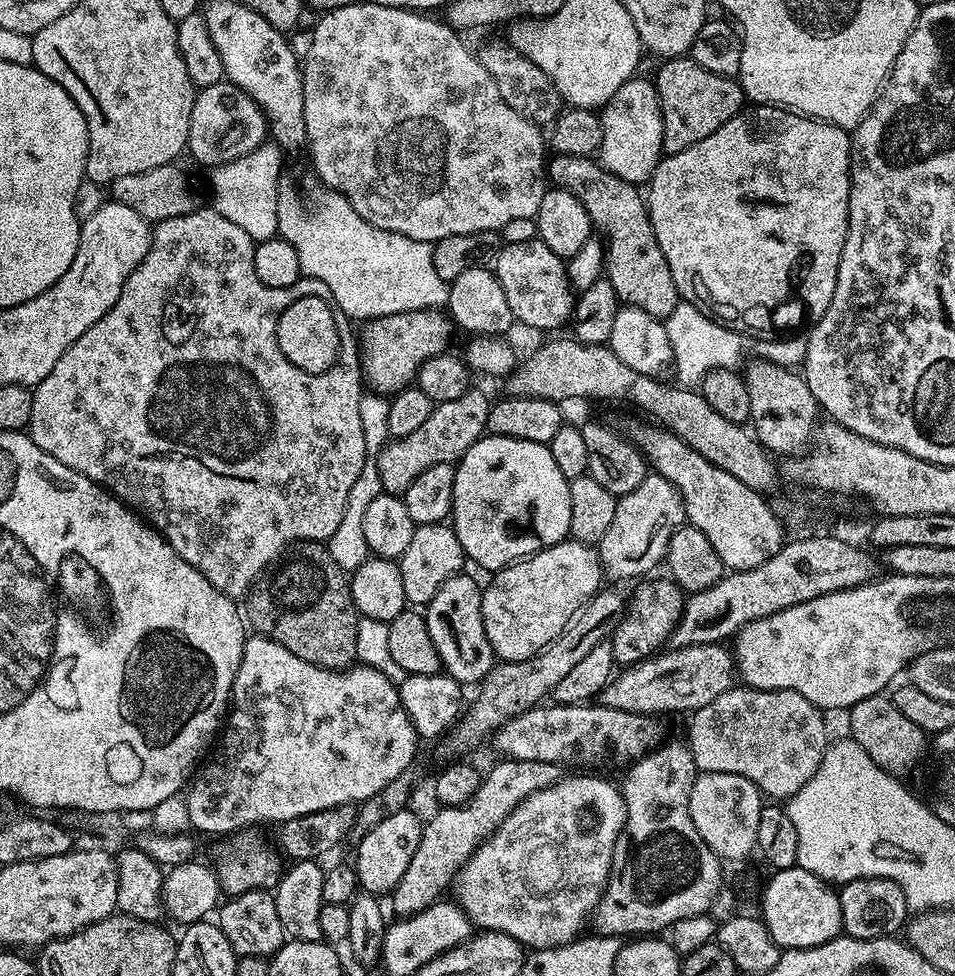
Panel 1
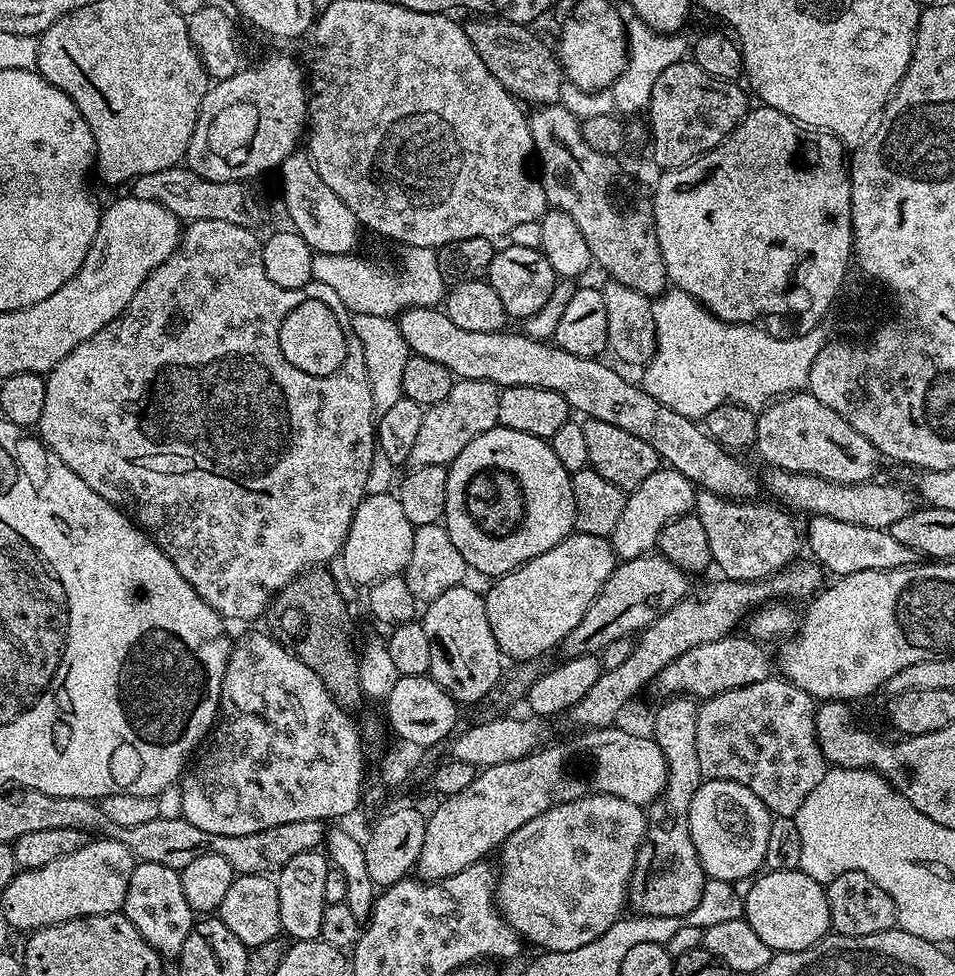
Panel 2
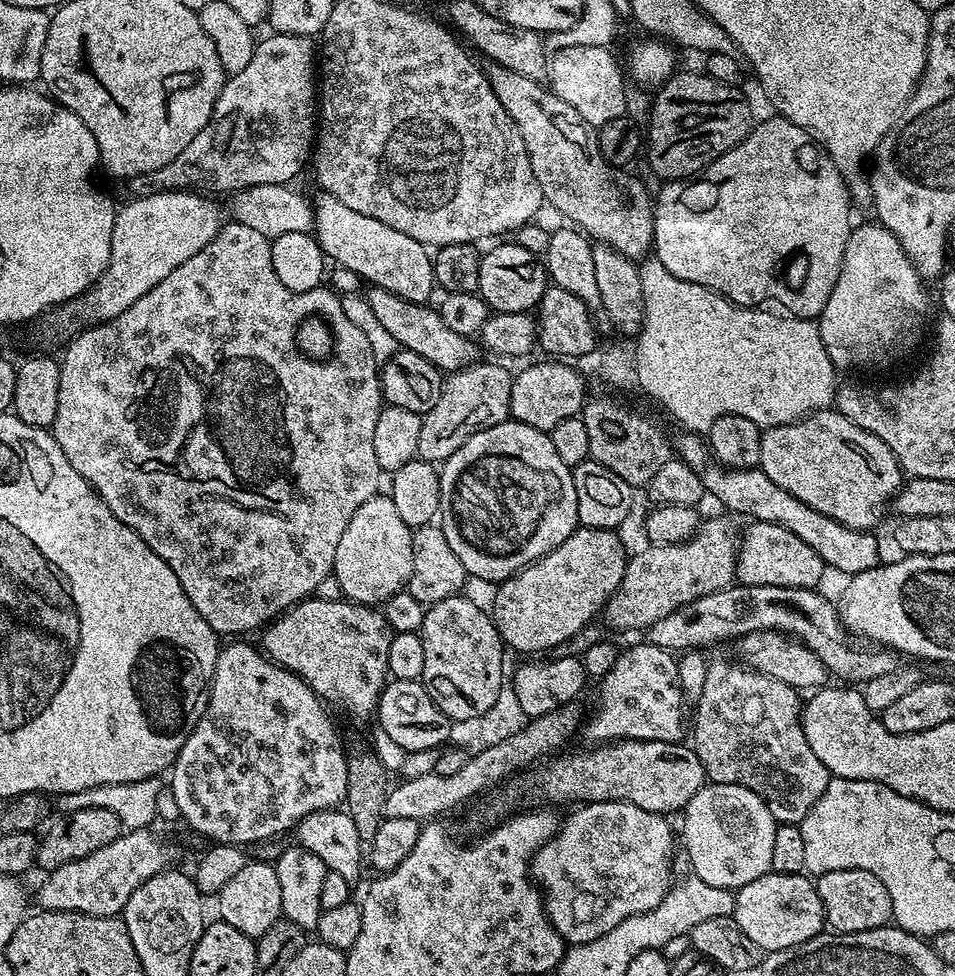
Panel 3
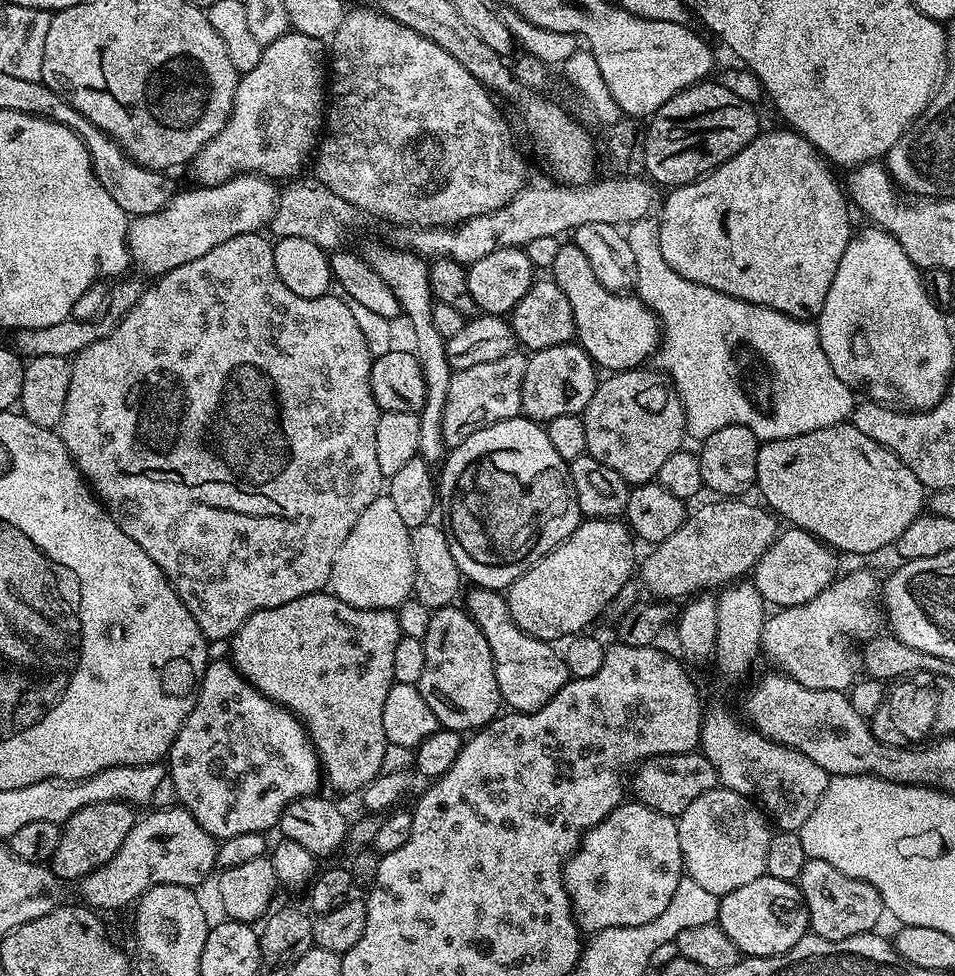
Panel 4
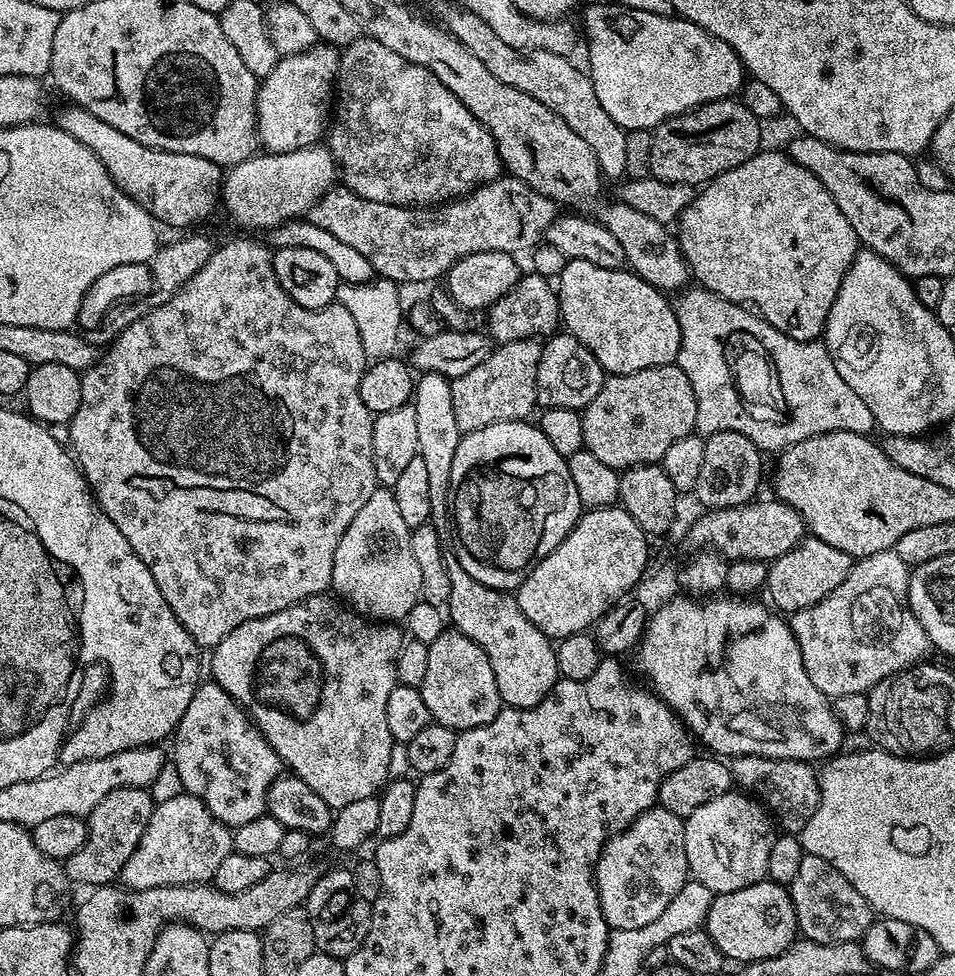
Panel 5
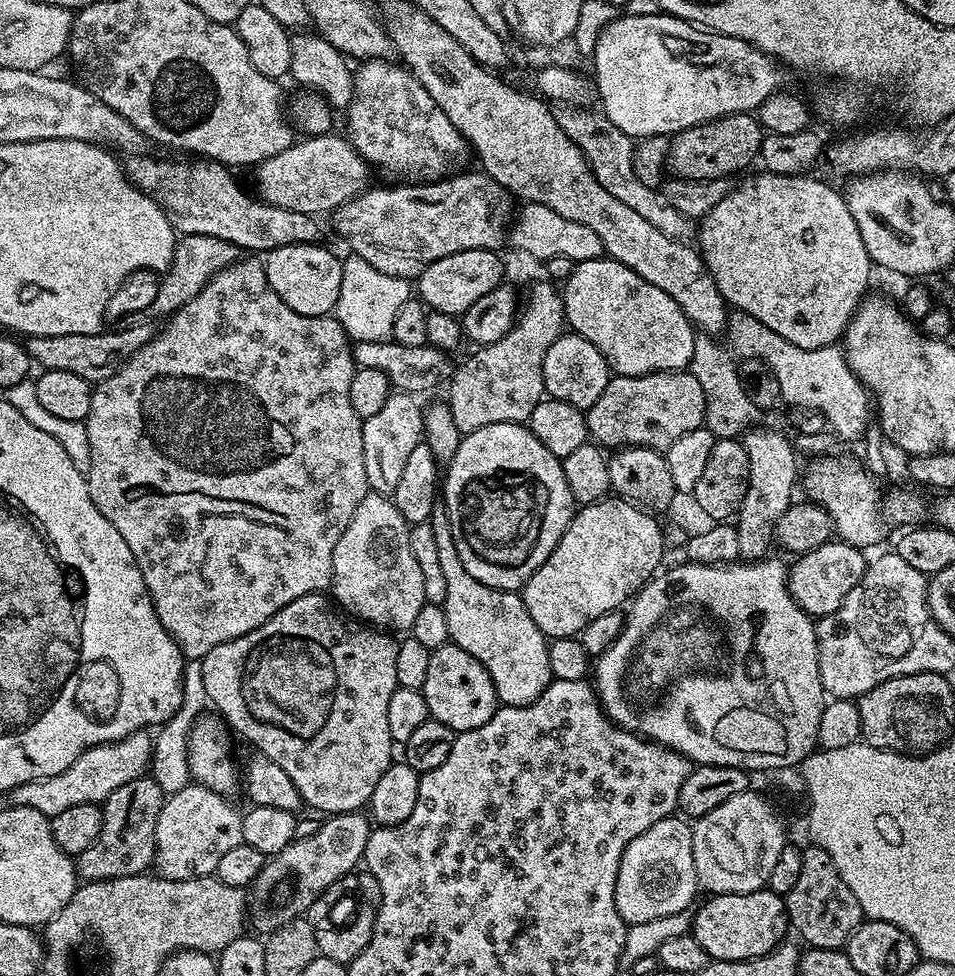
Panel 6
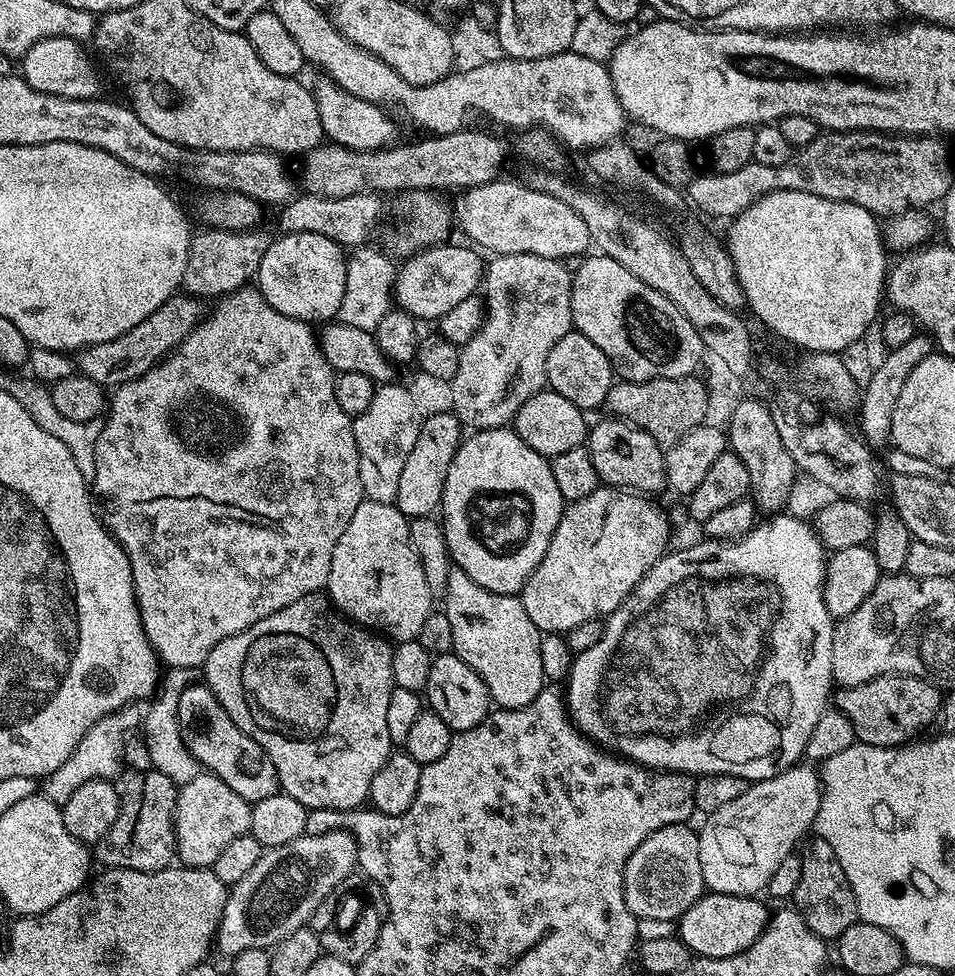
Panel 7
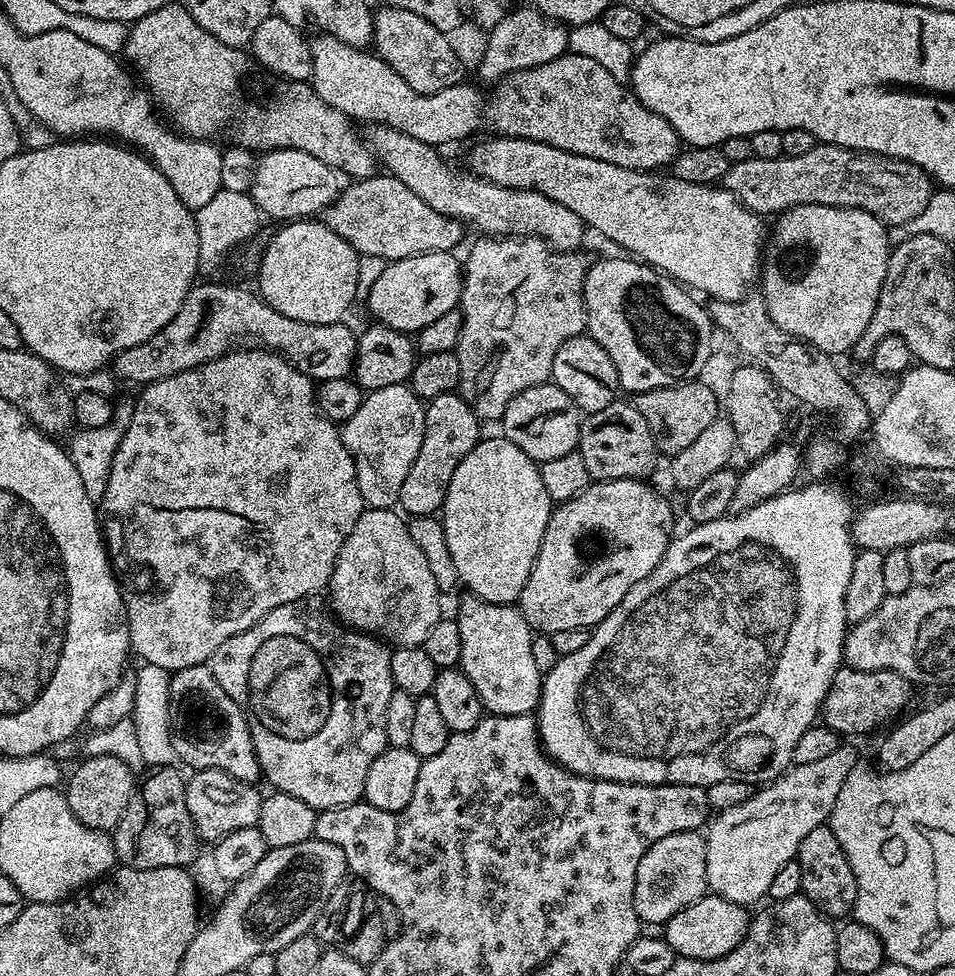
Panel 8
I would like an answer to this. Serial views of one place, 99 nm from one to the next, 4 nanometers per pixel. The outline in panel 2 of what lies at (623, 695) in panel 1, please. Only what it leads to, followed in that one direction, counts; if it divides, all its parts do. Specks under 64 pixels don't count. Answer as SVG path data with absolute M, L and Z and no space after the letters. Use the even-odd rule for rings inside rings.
M726 635L717 641L706 642L704 645L694 646L680 657L674 658L665 669L656 675L654 684L662 691L668 692L669 697L681 694L693 698L707 698L717 696L726 690L734 690L742 686L750 686L754 682L769 679L774 672L774 664L768 661L764 653L765 645L747 635Z

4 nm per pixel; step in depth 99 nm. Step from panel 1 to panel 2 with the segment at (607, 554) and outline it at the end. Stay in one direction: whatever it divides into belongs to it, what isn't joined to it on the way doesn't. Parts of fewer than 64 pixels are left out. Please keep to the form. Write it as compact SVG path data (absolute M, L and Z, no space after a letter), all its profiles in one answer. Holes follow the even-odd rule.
M667 466L656 469L646 482L627 493L618 526L614 526L610 537L612 548L620 560L633 560L651 553L656 548L656 539L674 518L689 515L696 506L696 485L689 482L678 470Z

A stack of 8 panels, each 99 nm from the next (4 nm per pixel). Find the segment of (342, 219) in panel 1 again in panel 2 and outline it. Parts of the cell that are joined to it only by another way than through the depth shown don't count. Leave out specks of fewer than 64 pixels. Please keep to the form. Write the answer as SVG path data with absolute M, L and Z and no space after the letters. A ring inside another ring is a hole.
M408 248L398 272L390 272L355 253L322 255L312 259L312 277L334 291L335 301L351 315L369 314L397 317L410 308L432 308L443 303L446 285L438 271L436 251L433 248Z

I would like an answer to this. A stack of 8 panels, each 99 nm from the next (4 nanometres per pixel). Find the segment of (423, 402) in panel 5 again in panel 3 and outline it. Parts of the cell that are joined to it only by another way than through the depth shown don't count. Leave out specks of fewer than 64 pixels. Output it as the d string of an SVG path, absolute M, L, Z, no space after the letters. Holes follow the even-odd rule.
M321 191L320 197L314 200L314 235L333 265L345 268L363 278L373 288L390 290L398 298L406 298L406 302L415 304L428 304L431 301L432 288L437 287L436 279L432 273L433 253L425 244L410 238L410 234L402 234L398 230L386 226L386 222L378 222L378 218L366 218L366 214L358 214L358 210L350 210L346 202L338 202L329 192Z

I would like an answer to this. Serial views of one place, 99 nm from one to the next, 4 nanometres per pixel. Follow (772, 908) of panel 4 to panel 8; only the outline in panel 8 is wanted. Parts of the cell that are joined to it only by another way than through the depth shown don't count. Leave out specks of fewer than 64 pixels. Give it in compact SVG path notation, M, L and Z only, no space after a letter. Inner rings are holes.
M706 894L698 902L678 910L664 925L663 940L686 960L713 960L730 954L746 938L750 912L745 905L735 904L715 894Z

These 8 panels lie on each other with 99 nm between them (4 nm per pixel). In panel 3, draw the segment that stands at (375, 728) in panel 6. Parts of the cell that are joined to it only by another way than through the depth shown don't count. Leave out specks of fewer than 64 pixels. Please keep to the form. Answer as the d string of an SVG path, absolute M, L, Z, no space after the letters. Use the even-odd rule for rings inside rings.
M309 598L293 604L288 611L280 613L271 621L262 632L264 635L262 651L278 666L290 670L295 676L302 677L321 700L329 705L337 704L338 707L344 708L345 714L350 719L356 720L359 716L368 715L371 717L376 711L376 703L380 701L380 691L389 679L386 654L390 654L390 642L394 635L392 628L379 607L354 604L344 598L316 599Z

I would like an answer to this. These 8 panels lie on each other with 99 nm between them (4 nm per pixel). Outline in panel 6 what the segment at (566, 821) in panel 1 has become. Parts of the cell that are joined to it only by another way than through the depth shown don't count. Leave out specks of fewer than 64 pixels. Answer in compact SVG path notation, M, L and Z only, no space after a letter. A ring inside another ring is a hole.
M676 814L662 818L626 846L614 886L614 906L618 906L625 925L654 922L654 918L685 911L692 906L696 892L692 824L687 819Z

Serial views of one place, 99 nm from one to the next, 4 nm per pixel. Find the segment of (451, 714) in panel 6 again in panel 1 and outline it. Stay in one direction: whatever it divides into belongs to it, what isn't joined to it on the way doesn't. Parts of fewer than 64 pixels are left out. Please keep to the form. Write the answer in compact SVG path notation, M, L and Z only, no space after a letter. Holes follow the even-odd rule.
M467 574L446 578L446 582L442 582L442 587L438 589L438 594L434 594L434 598L423 609L422 615L426 622L426 630L430 630L430 638L434 641L434 650L438 650L441 669L447 675L453 676L462 686L479 685L494 666L492 647L486 638L486 626L482 626L481 581L478 582Z

